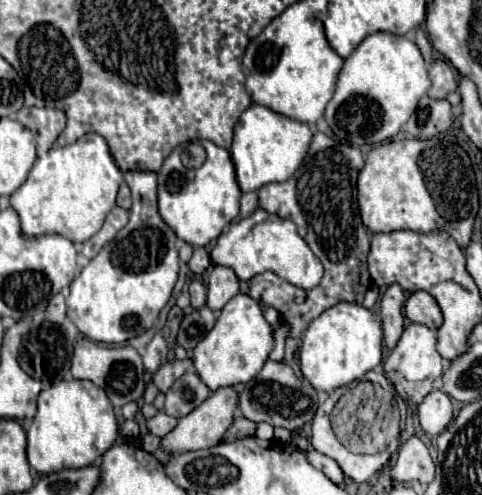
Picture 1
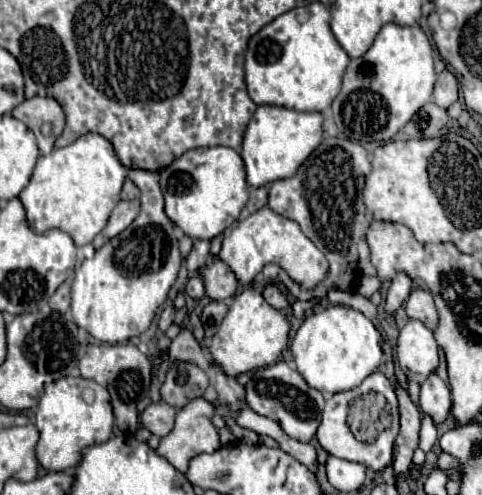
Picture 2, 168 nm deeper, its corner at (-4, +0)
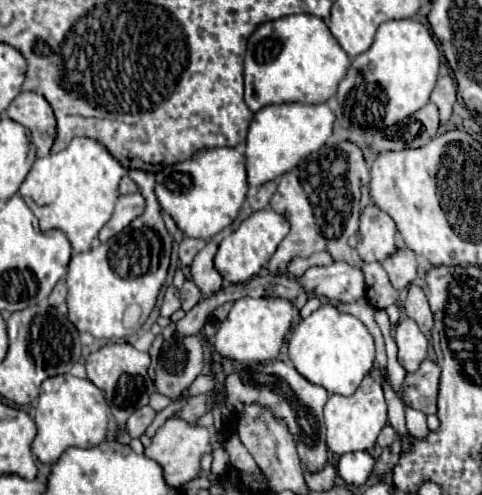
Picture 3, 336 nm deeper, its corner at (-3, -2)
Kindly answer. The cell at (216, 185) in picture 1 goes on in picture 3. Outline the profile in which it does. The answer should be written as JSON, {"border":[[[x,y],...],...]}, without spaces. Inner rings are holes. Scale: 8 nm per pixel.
{"border":[[[233,147],[203,149],[183,163],[175,163],[161,169],[157,173],[155,193],[161,209],[175,219],[177,227],[187,237],[209,241],[233,223],[245,201],[245,155]]]}

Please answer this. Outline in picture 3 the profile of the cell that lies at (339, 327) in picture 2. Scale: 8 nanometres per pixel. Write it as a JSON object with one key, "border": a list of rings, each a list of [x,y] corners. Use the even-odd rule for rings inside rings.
{"border":[[[327,303],[297,325],[289,339],[289,359],[307,381],[321,385],[327,393],[353,395],[373,367],[375,343],[361,319],[339,313]]]}

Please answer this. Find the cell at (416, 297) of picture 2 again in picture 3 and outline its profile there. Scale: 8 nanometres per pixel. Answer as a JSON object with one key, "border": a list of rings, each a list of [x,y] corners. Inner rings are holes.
{"border":[[[417,285],[409,287],[407,299],[405,299],[405,313],[407,313],[407,317],[411,317],[419,325],[419,329],[425,335],[429,335],[429,331],[433,327],[433,313],[429,309],[425,291],[421,287],[417,287]]]}

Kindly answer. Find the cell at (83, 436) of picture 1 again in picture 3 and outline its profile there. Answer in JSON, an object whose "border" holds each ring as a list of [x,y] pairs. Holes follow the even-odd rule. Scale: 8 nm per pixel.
{"border":[[[55,375],[41,385],[41,395],[37,399],[37,437],[33,441],[33,453],[41,463],[55,465],[69,445],[93,447],[105,441],[109,423],[109,405],[101,389],[97,389],[89,379],[79,379],[73,375]]]}

